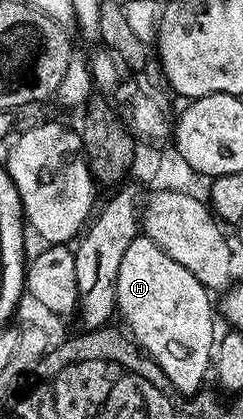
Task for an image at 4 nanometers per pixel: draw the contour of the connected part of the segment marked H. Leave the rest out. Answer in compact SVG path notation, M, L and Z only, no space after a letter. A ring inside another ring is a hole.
M140 235L129 243L125 255L121 255L121 271L117 271L117 303L118 316L123 316L122 324L132 341L165 371L169 383L177 392L194 395L204 388L203 380L209 377L213 365L213 350L217 344L215 333L215 313L211 310L212 294L181 263L169 259L157 243L153 243L145 235Z

